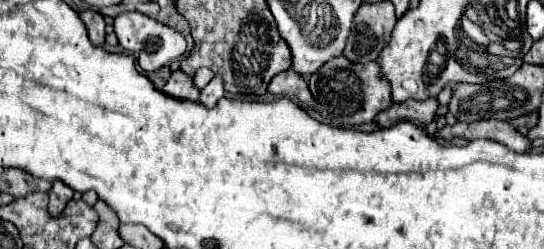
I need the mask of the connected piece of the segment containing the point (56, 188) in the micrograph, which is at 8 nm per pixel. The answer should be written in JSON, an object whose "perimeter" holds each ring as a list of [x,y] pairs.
{"perimeter":[[[54,181],[52,189],[48,193],[48,197],[50,197],[48,211],[50,211],[50,215],[60,215],[64,211],[66,203],[72,199],[72,195],[74,195],[74,191],[70,187],[64,187],[64,183]]]}

